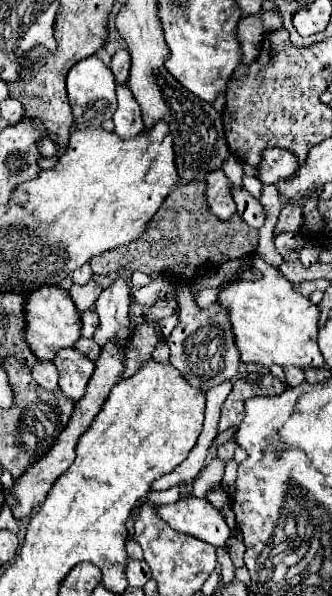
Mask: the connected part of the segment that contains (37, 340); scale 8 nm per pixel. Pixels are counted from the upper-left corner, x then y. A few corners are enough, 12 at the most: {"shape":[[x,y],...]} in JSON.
{"shape":[[59,286],[29,292],[25,338],[39,360],[81,336],[81,314]]}

